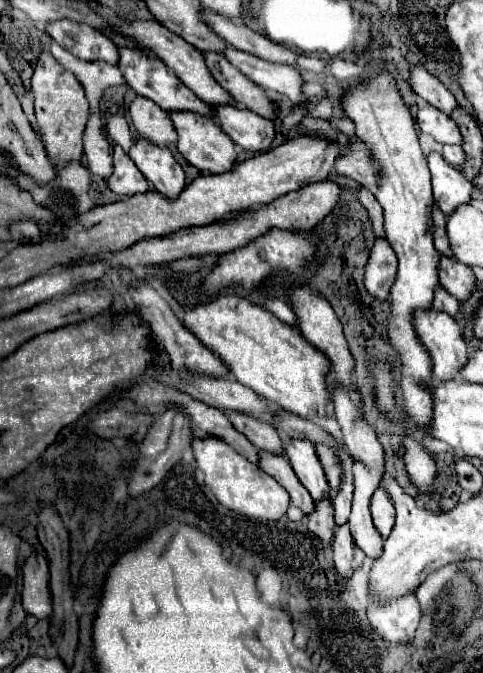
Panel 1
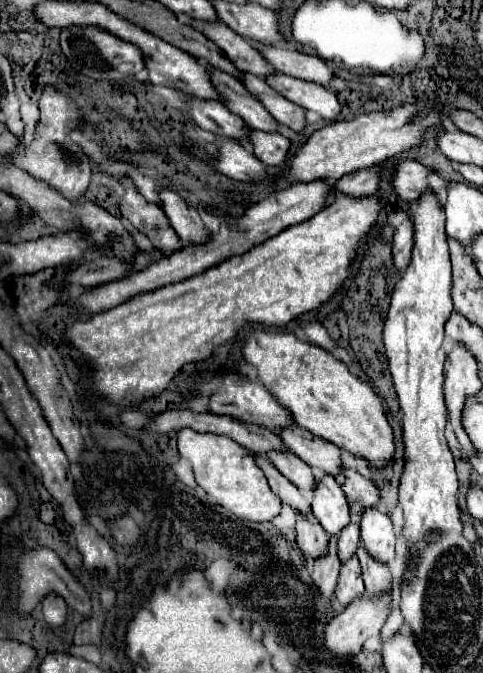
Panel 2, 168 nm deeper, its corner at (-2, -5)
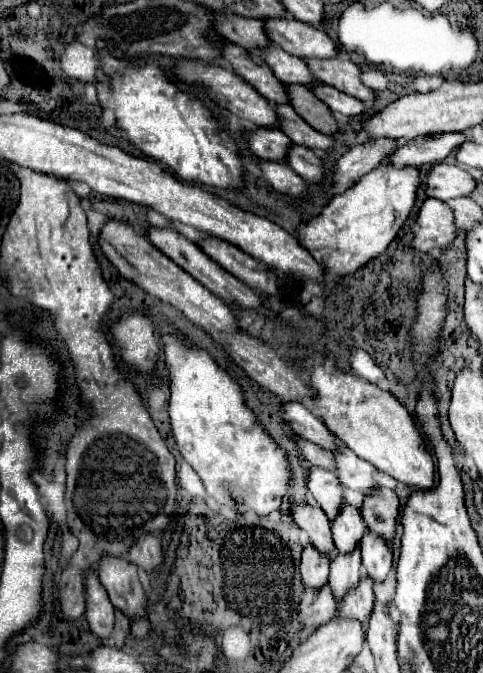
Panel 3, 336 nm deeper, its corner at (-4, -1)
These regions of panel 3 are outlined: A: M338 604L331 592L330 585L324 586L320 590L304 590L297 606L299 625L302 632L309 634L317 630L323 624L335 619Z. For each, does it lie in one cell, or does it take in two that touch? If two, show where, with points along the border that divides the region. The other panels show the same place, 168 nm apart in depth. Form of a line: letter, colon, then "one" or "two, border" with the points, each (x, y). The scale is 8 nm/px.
A: one

